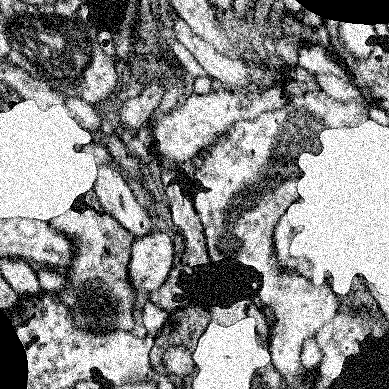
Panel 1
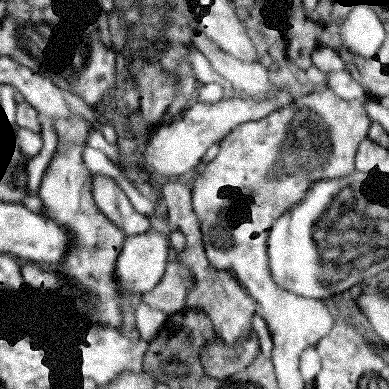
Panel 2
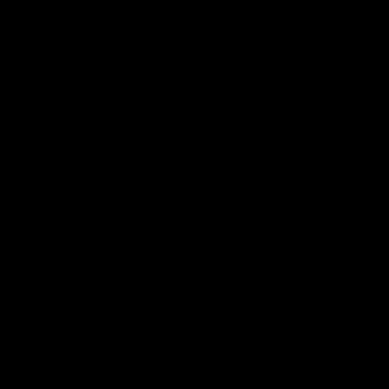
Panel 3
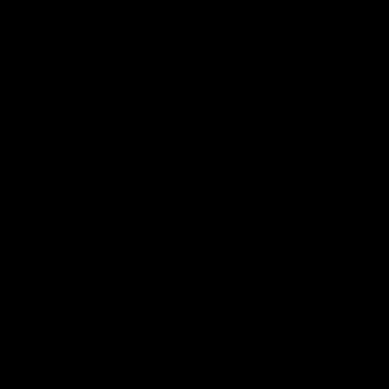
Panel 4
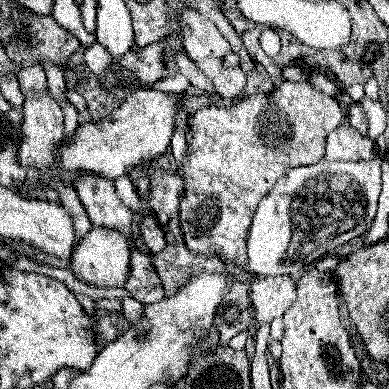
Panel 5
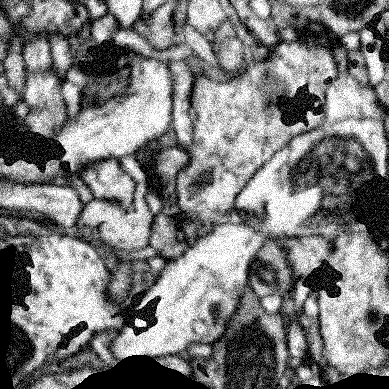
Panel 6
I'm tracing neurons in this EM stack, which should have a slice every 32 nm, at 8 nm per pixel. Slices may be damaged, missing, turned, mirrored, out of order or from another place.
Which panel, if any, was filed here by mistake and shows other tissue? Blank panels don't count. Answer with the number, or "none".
none

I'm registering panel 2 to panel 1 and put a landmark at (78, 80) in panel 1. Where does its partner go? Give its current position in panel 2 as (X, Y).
(79, 80)

